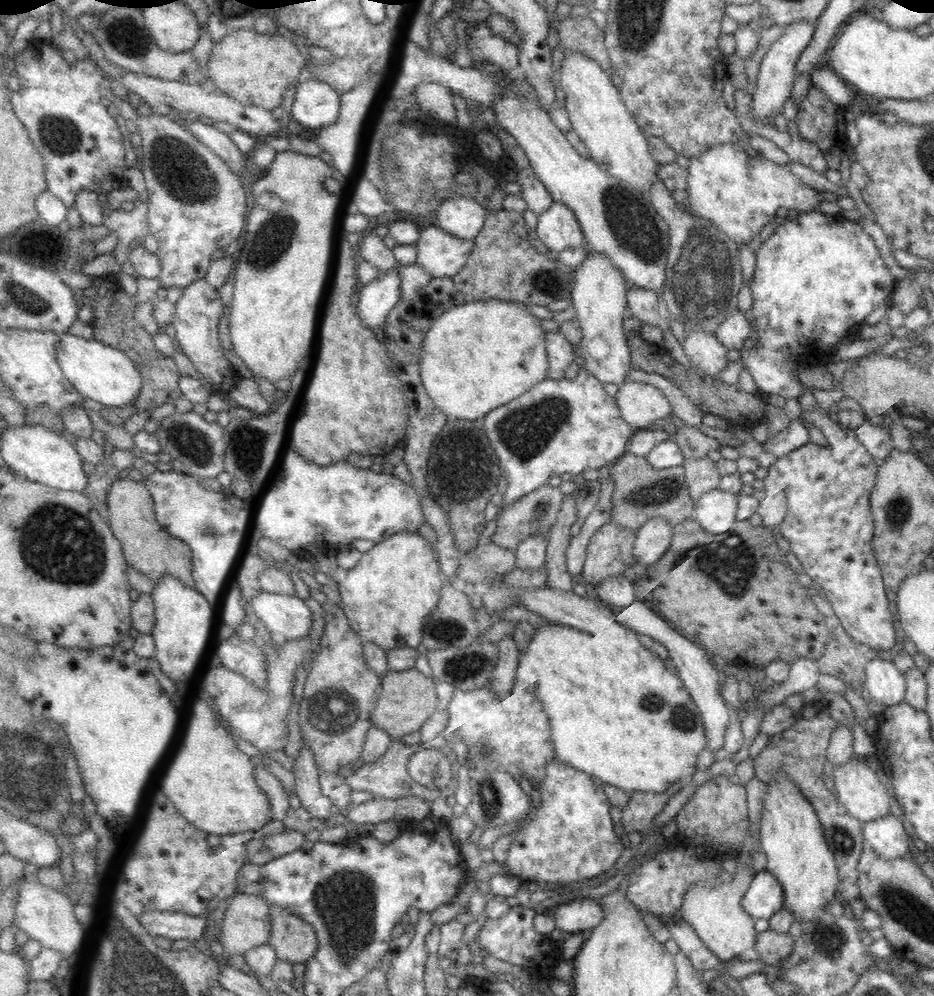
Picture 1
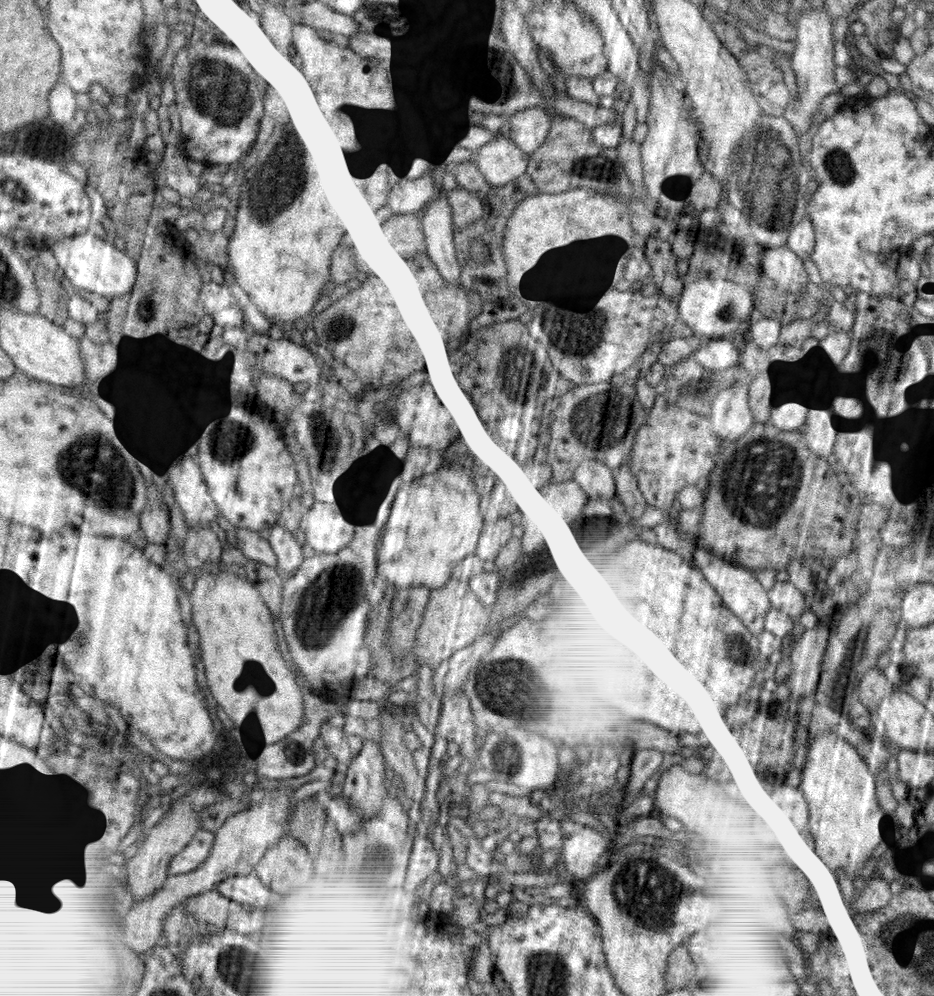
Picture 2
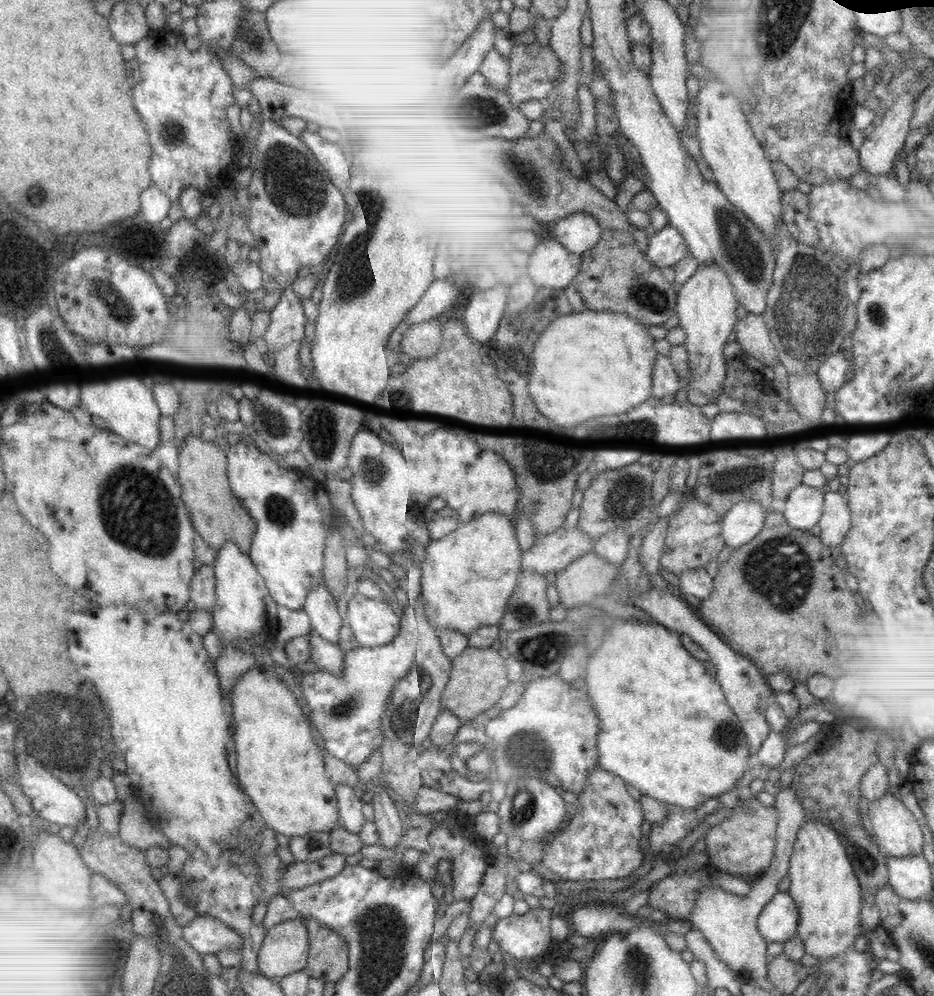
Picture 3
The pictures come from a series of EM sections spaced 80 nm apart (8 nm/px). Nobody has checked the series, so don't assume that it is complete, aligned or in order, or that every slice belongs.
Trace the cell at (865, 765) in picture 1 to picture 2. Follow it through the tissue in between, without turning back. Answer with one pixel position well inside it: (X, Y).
(910, 727)

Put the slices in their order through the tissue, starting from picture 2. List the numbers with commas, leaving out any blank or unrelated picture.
2, 3, 1

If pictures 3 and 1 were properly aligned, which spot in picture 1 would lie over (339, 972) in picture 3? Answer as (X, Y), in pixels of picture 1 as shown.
(306, 949)

